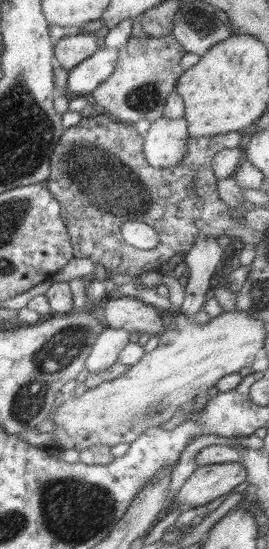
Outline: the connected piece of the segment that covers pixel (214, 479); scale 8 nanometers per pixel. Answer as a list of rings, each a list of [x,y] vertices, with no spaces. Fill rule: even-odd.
[[[224,463],[196,466],[188,479],[180,486],[174,497],[173,507],[187,509],[199,505],[205,505],[209,501],[229,493],[232,489],[238,490],[245,485],[247,473],[241,463]]]

